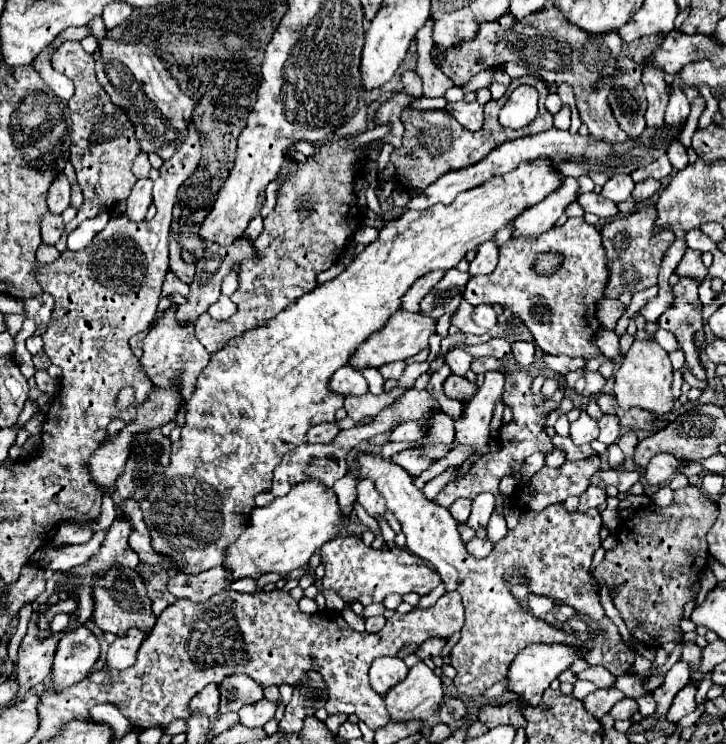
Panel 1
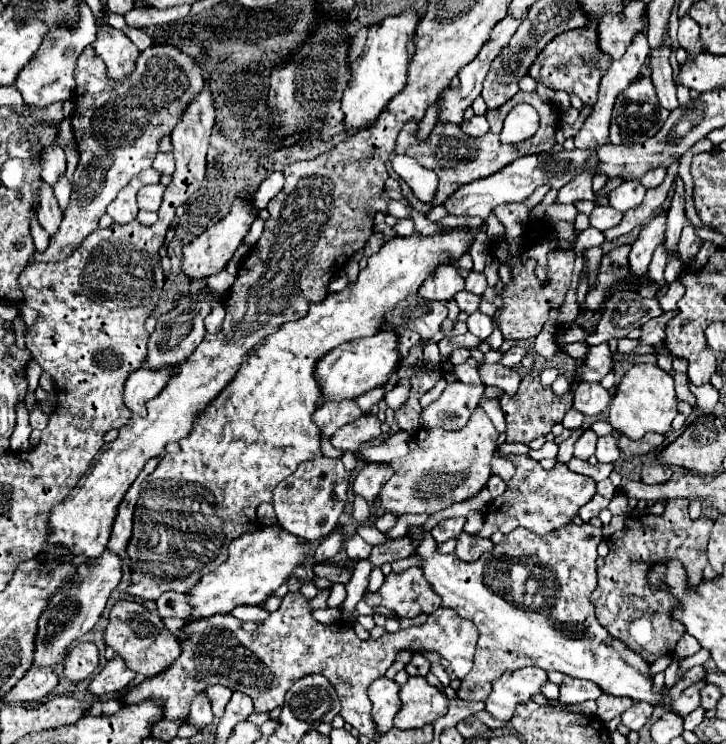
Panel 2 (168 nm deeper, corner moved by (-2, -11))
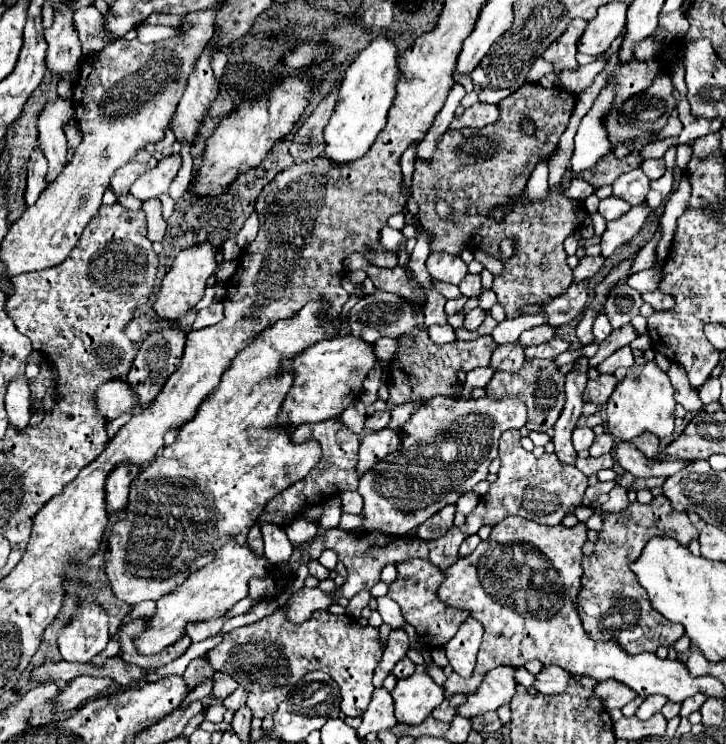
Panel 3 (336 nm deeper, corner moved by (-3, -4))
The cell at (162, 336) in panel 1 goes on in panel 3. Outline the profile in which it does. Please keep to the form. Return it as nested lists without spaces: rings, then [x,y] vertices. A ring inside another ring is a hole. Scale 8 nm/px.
[[[109,380],[95,390],[95,408],[105,420],[119,418],[137,406],[137,396],[131,390],[125,380]]]

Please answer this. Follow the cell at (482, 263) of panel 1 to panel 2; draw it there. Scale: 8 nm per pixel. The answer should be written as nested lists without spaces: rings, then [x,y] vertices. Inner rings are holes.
[[[470,271],[470,275],[466,277],[466,291],[476,293],[476,295],[482,295],[486,287],[488,287],[486,275],[484,273],[478,273],[478,271]]]

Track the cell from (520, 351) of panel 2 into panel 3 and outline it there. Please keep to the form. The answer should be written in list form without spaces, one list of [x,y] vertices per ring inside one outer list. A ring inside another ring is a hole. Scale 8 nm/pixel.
[[[545,324],[545,326],[535,326],[535,328],[525,330],[525,332],[519,336],[519,340],[521,340],[521,344],[527,348],[527,346],[535,346],[535,344],[539,344],[539,342],[545,342],[545,340],[553,338],[555,332],[557,332],[557,328],[553,328],[553,326],[549,326],[549,324]]]

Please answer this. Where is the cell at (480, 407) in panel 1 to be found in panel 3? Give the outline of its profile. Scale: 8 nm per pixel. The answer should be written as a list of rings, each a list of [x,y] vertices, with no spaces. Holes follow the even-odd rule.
[[[437,396],[427,404],[419,406],[403,426],[399,448],[391,456],[375,464],[375,468],[359,480],[357,492],[365,500],[361,530],[377,530],[387,536],[405,536],[409,530],[423,524],[443,506],[455,504],[461,494],[469,492],[477,482],[487,478],[487,468],[497,456],[499,436],[505,430],[522,428],[526,422],[527,408],[517,398],[483,396],[479,400],[455,400]]]

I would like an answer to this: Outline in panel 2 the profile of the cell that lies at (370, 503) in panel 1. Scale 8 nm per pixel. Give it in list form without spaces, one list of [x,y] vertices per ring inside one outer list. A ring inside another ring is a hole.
[[[368,463],[352,481],[352,489],[356,495],[364,497],[368,505],[378,503],[378,491],[382,485],[394,475],[394,469],[384,467],[382,463]]]

